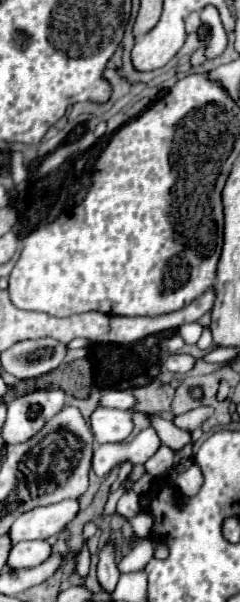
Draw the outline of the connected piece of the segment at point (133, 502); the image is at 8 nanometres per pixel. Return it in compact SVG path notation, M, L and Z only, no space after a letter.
M133 489L125 491L125 493L123 493L123 497L121 497L121 499L119 499L119 503L117 503L117 511L119 511L119 513L139 511L139 495L137 495Z

